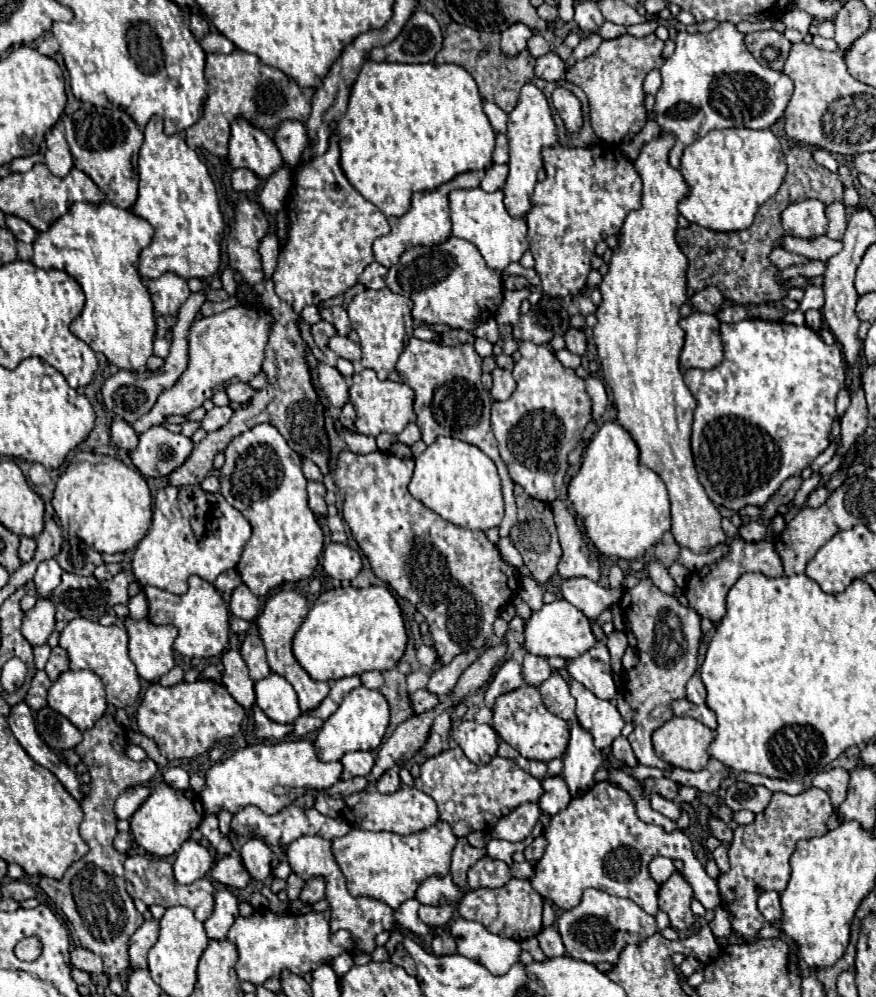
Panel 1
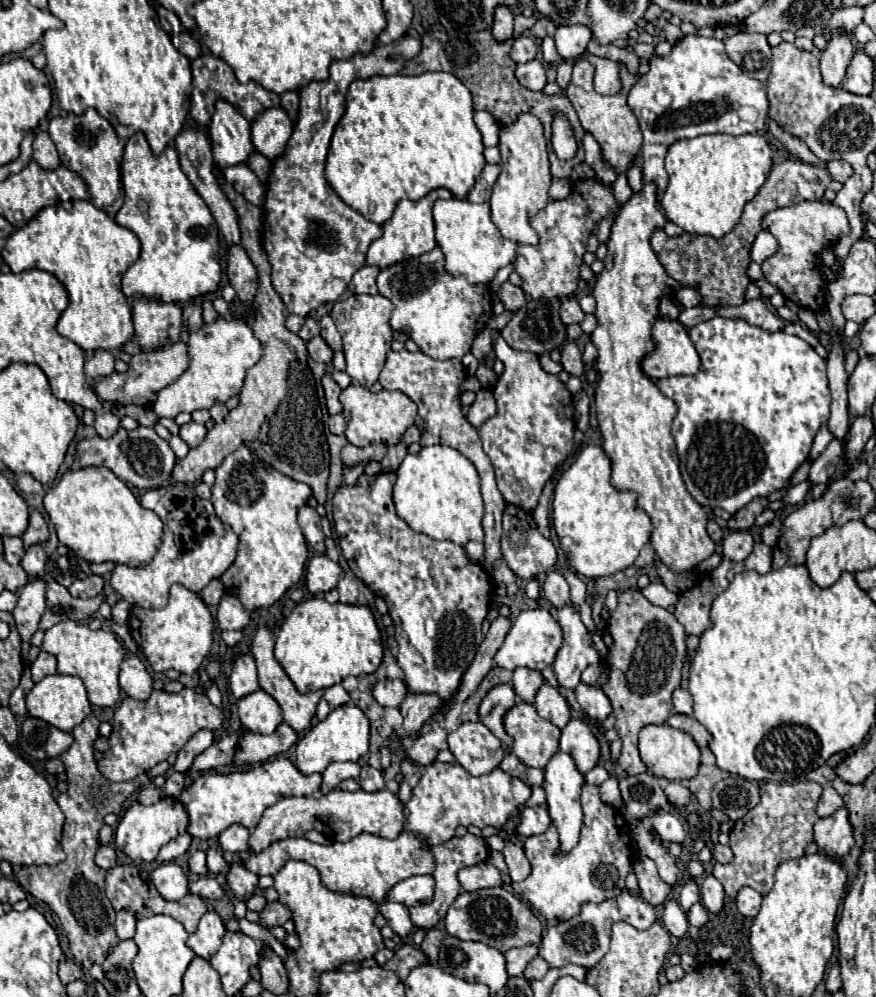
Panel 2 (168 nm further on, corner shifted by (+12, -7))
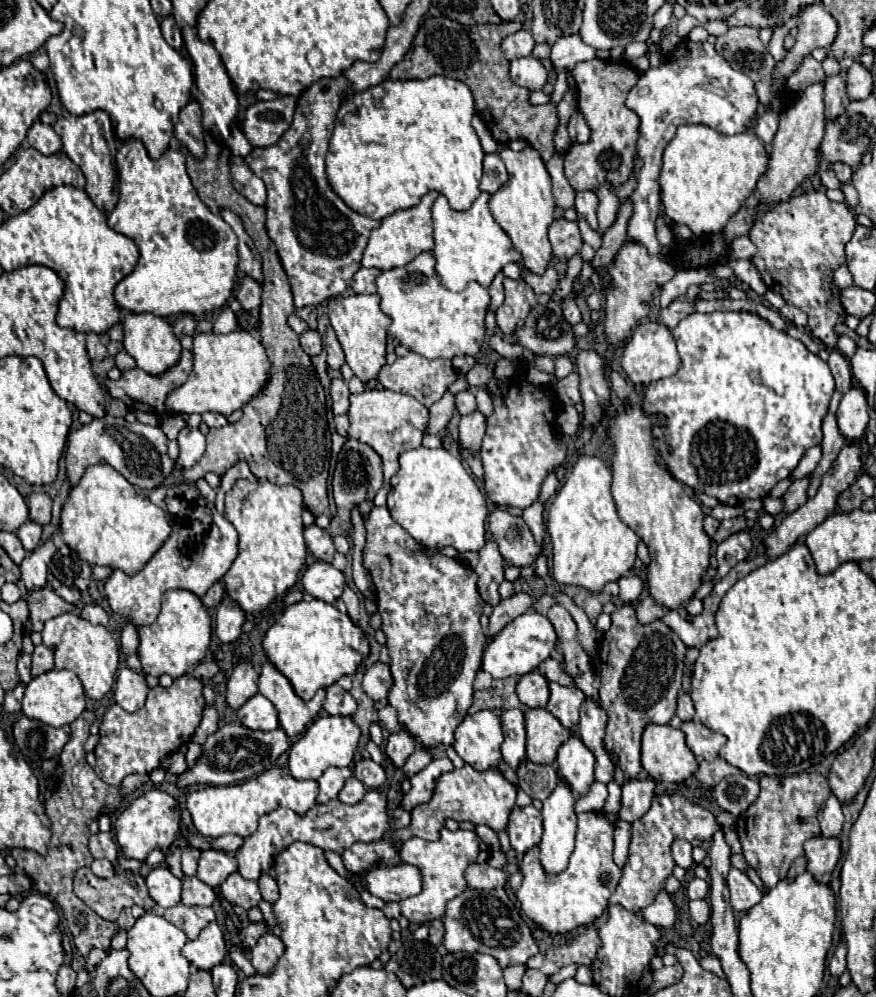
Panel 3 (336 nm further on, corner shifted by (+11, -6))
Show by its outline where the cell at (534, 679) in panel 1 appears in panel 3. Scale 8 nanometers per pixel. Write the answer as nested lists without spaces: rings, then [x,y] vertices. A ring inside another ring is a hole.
[[[529,672],[517,680],[517,696],[529,708],[545,708],[549,700],[549,682],[543,674]]]

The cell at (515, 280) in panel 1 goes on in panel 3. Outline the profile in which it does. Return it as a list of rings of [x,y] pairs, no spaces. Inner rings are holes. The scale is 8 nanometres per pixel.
[[[505,278],[505,302],[497,308],[497,324],[503,334],[513,334],[525,322],[525,314],[537,306],[537,296],[523,280]]]

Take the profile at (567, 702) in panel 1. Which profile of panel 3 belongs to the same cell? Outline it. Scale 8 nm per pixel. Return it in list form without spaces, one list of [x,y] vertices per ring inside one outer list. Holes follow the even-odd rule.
[[[555,682],[549,684],[551,696],[547,702],[547,710],[565,726],[573,728],[579,722],[579,706],[585,700],[585,694],[575,686],[559,686]]]

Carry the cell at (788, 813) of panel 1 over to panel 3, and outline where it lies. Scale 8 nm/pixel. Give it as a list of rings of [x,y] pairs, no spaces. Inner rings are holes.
[[[793,774],[787,778],[761,776],[759,782],[761,794],[757,802],[737,818],[735,826],[747,864],[759,874],[767,888],[773,888],[787,876],[793,860],[803,856],[805,840],[819,834],[817,812],[825,798],[829,798],[831,790],[827,778],[821,774]]]

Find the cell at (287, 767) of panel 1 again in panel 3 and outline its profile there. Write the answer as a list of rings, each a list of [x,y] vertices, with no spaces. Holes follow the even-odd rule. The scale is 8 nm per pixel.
[[[273,766],[263,774],[249,778],[241,784],[229,786],[203,786],[187,796],[187,810],[199,834],[205,838],[219,838],[221,834],[241,834],[247,838],[257,830],[259,816],[275,810],[277,806],[289,806],[297,814],[303,814],[315,804],[319,784],[315,780],[297,780],[285,768]]]

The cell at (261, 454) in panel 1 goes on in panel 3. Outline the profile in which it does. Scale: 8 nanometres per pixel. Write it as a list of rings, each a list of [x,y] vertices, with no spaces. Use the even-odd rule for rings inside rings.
[[[243,460],[221,476],[221,488],[225,490],[225,518],[239,534],[239,556],[223,576],[223,584],[227,594],[245,612],[259,612],[277,596],[285,594],[306,567],[307,546],[301,520],[303,492],[297,486],[275,486],[269,480],[261,482]]]

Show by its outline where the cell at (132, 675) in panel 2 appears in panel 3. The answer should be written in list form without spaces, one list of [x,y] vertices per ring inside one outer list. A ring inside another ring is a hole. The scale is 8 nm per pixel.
[[[121,668],[115,682],[115,700],[127,712],[135,712],[145,706],[145,698],[149,694],[149,686],[143,674],[137,674],[131,668]]]

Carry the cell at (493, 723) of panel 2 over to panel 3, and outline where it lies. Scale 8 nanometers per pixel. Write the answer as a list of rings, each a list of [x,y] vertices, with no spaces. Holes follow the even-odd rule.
[[[501,708],[499,710],[501,728],[505,742],[501,746],[503,760],[515,770],[521,760],[525,760],[525,720],[519,708]]]

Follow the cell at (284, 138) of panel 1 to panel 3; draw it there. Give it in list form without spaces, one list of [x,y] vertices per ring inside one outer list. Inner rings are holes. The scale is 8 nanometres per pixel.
[[[283,96],[271,102],[255,102],[247,108],[241,130],[255,148],[273,146],[289,130],[295,112],[295,98]]]

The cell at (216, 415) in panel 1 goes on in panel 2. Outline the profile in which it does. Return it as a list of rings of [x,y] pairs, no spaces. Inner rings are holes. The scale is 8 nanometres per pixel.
[[[190,421],[190,423],[186,423],[186,425],[180,427],[180,437],[182,437],[182,441],[186,441],[186,445],[188,445],[190,449],[192,449],[192,447],[198,447],[198,445],[202,443],[204,435],[206,435],[206,427],[200,425],[200,423]]]

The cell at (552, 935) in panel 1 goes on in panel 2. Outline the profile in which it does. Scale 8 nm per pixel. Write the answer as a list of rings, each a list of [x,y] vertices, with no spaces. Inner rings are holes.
[[[534,957],[532,963],[528,963],[526,971],[524,971],[524,977],[530,981],[530,979],[542,979],[548,971],[548,963],[542,959],[542,957]]]

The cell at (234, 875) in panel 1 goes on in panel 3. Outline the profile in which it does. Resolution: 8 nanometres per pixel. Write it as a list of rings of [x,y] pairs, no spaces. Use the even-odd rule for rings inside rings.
[[[183,876],[181,902],[187,906],[211,906],[215,902],[215,890],[201,882],[197,876]]]

